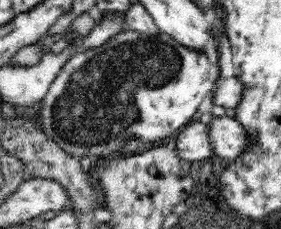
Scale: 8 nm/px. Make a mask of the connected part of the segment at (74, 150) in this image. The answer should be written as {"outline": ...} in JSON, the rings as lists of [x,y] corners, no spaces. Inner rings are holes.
{"outline":[[[128,29],[109,39],[105,46],[73,54],[61,67],[32,122],[38,124],[40,131],[51,142],[79,161],[86,156],[97,158],[117,152],[127,140],[135,138],[141,144],[165,141],[165,138],[193,122],[203,98],[211,96],[213,82],[219,73],[216,52],[217,48],[213,50],[213,55],[200,54],[178,44],[168,34],[146,37]]]}

